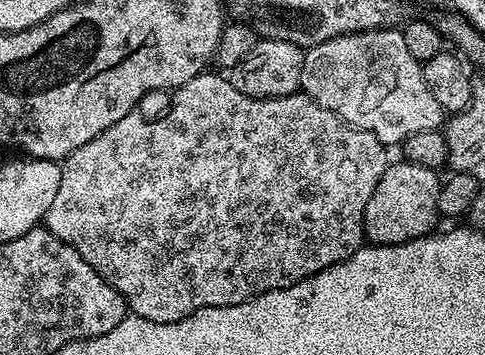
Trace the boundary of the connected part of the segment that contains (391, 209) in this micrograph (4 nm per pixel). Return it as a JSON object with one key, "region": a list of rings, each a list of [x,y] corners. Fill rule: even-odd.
{"region":[[[406,159],[388,164],[381,175],[369,203],[365,207],[363,231],[366,240],[373,245],[403,245],[418,237],[426,237],[440,220],[439,198],[440,174],[434,169],[418,165]]]}

